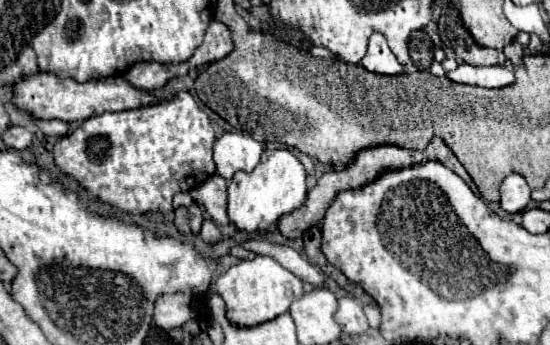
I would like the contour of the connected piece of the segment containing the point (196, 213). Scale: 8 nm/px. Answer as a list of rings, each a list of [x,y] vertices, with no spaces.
[[[192,203],[192,205],[188,207],[188,211],[190,211],[190,217],[188,217],[188,219],[190,219],[190,227],[192,227],[194,233],[198,233],[198,231],[200,231],[200,225],[202,225],[202,219],[204,219],[204,217],[202,217],[202,211],[200,211],[200,207],[198,207],[196,203]]]

